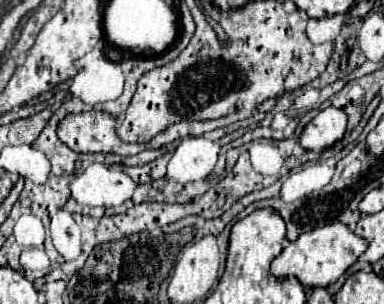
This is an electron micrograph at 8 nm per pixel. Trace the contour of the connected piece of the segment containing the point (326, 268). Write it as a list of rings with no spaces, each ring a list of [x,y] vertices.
[[[336,221],[324,227],[312,229],[308,233],[302,233],[296,241],[290,241],[282,249],[282,253],[272,261],[272,273],[276,277],[294,275],[306,287],[316,287],[316,285],[328,287],[346,273],[346,269],[366,251],[366,247],[368,247],[368,241],[364,237],[354,235],[344,223]]]

